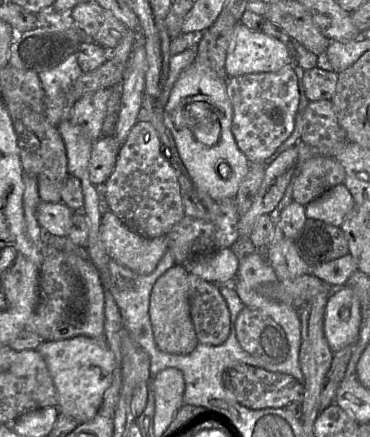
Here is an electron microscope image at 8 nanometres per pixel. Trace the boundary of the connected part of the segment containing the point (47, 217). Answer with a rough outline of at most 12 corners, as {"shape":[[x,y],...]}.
{"shape":[[40,202],[36,218],[49,234],[67,237],[73,211]]}

